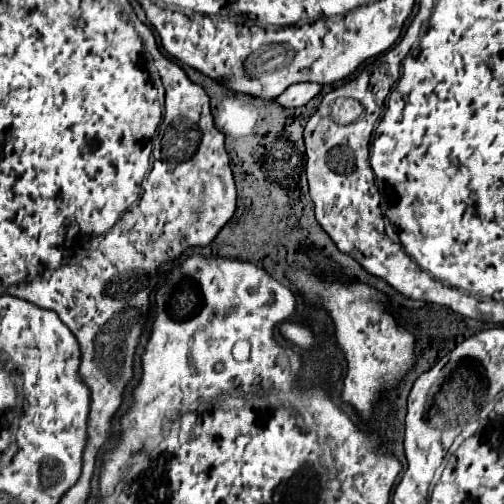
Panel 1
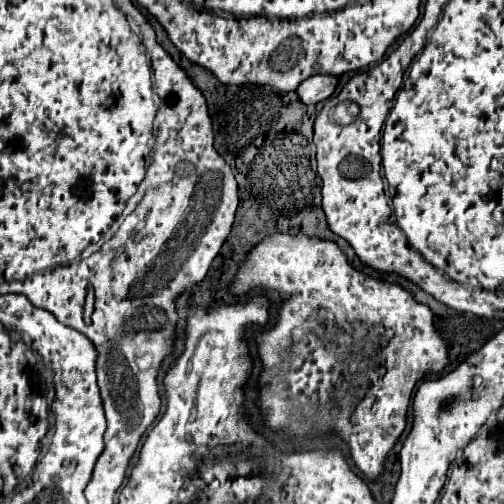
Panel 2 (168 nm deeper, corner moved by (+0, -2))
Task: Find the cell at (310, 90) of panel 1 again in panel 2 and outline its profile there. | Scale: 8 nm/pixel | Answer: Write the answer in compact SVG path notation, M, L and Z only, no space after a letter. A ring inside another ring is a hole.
M331 74L311 76L311 78L307 78L307 80L297 88L299 100L301 100L303 104L323 102L323 100L327 100L327 98L333 96L333 92L335 92L335 88L337 88L337 82L339 82L339 78L337 78L337 76L331 76Z

